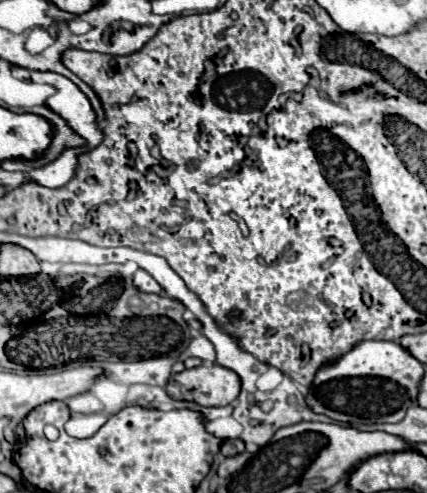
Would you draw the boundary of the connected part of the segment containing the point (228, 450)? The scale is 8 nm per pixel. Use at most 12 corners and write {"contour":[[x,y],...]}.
{"contour":[[225,440],[223,456],[235,456],[245,450],[241,440]]}

